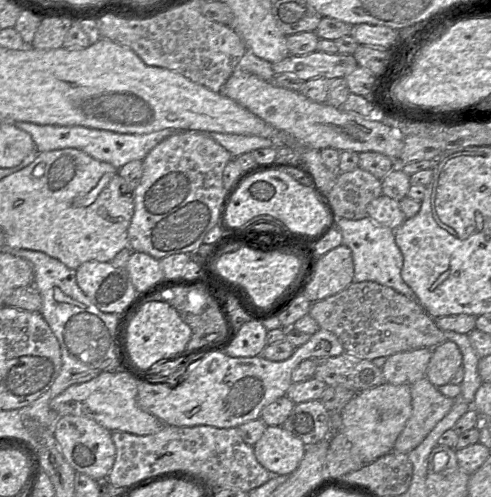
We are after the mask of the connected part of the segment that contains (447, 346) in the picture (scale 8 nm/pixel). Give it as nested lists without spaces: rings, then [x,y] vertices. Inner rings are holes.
[[[447,340],[432,349],[426,377],[436,387],[449,384],[461,365],[460,349],[453,341]]]

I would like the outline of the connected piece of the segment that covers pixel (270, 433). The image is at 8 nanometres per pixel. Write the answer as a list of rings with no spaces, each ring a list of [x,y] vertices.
[[[267,426],[253,446],[257,461],[272,475],[289,475],[302,461],[305,444],[282,426]]]

